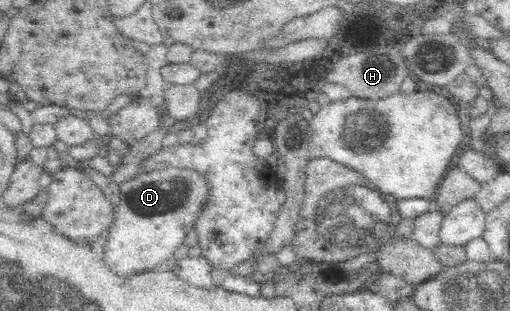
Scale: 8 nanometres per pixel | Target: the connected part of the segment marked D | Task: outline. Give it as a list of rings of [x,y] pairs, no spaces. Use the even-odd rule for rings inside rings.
[[[166,167],[160,171],[141,172],[119,187],[121,200],[103,247],[106,265],[120,277],[165,266],[167,260],[176,257],[184,237],[194,227],[198,210],[206,204],[210,189],[204,176],[200,177],[193,169]]]

